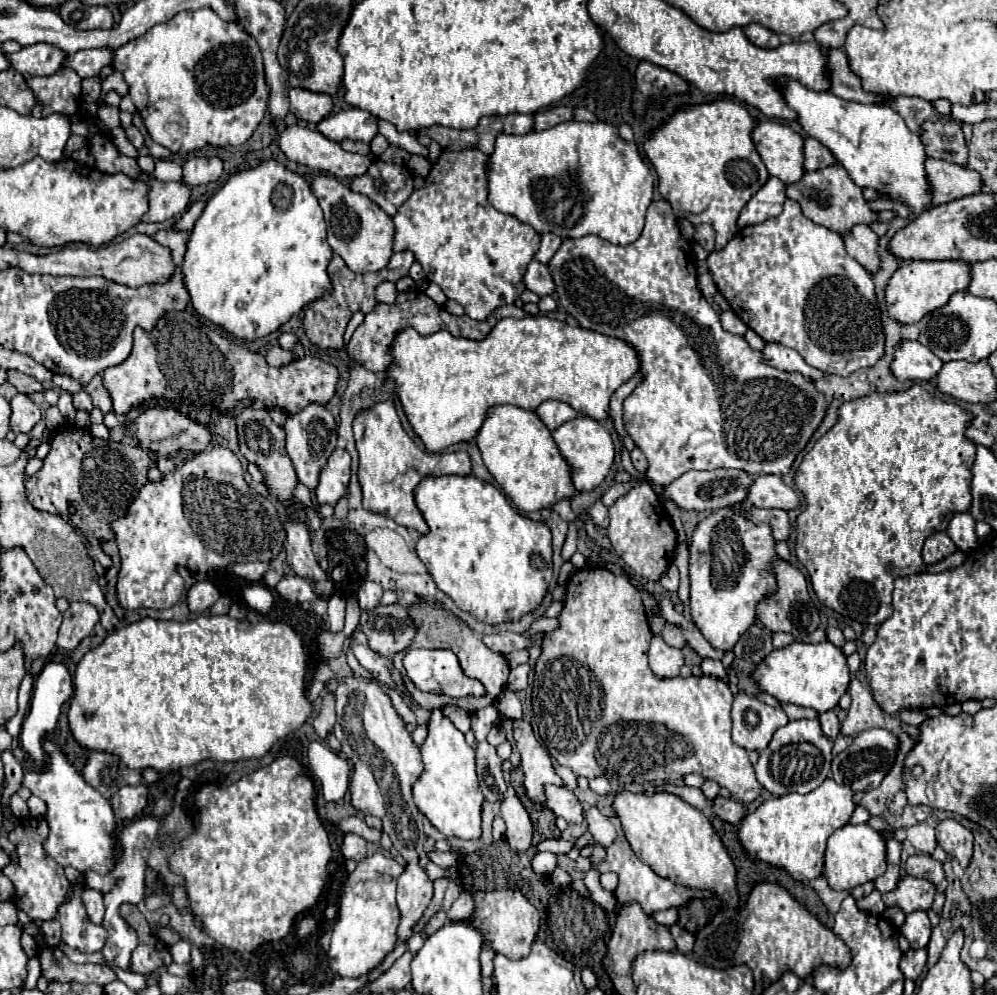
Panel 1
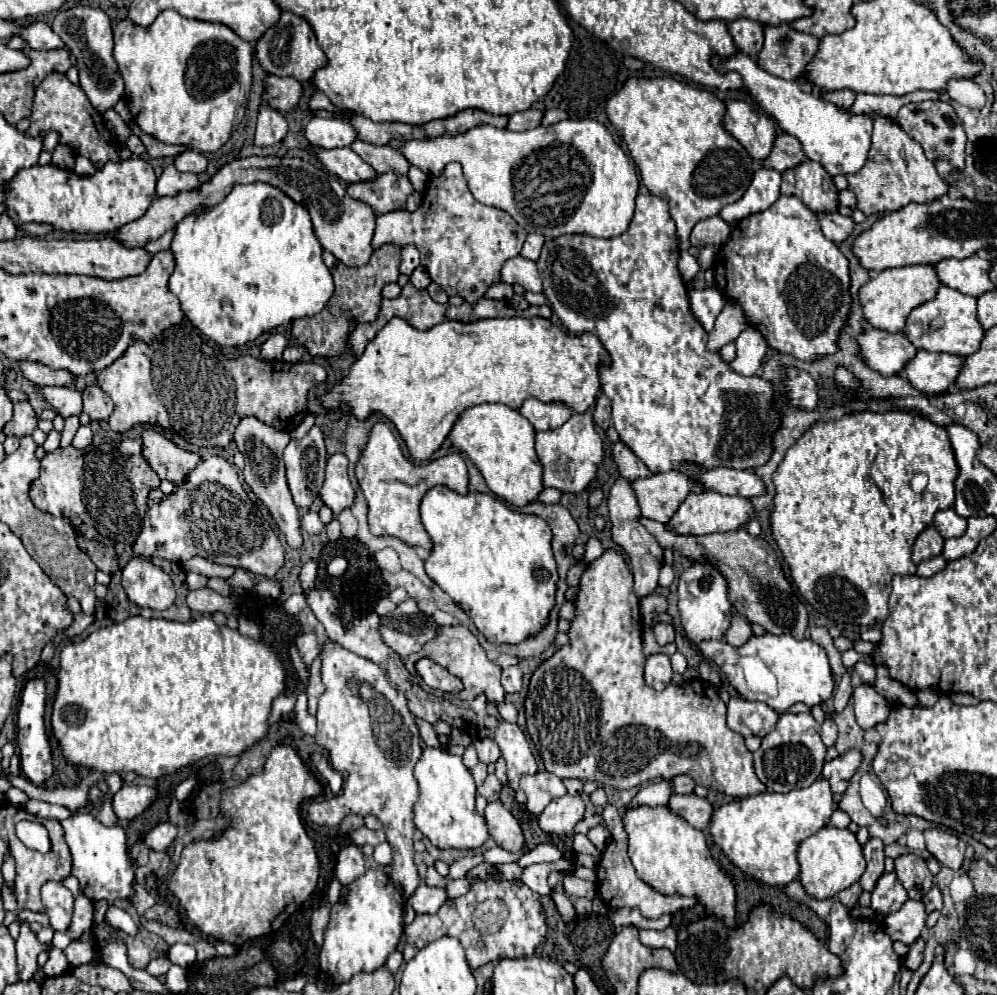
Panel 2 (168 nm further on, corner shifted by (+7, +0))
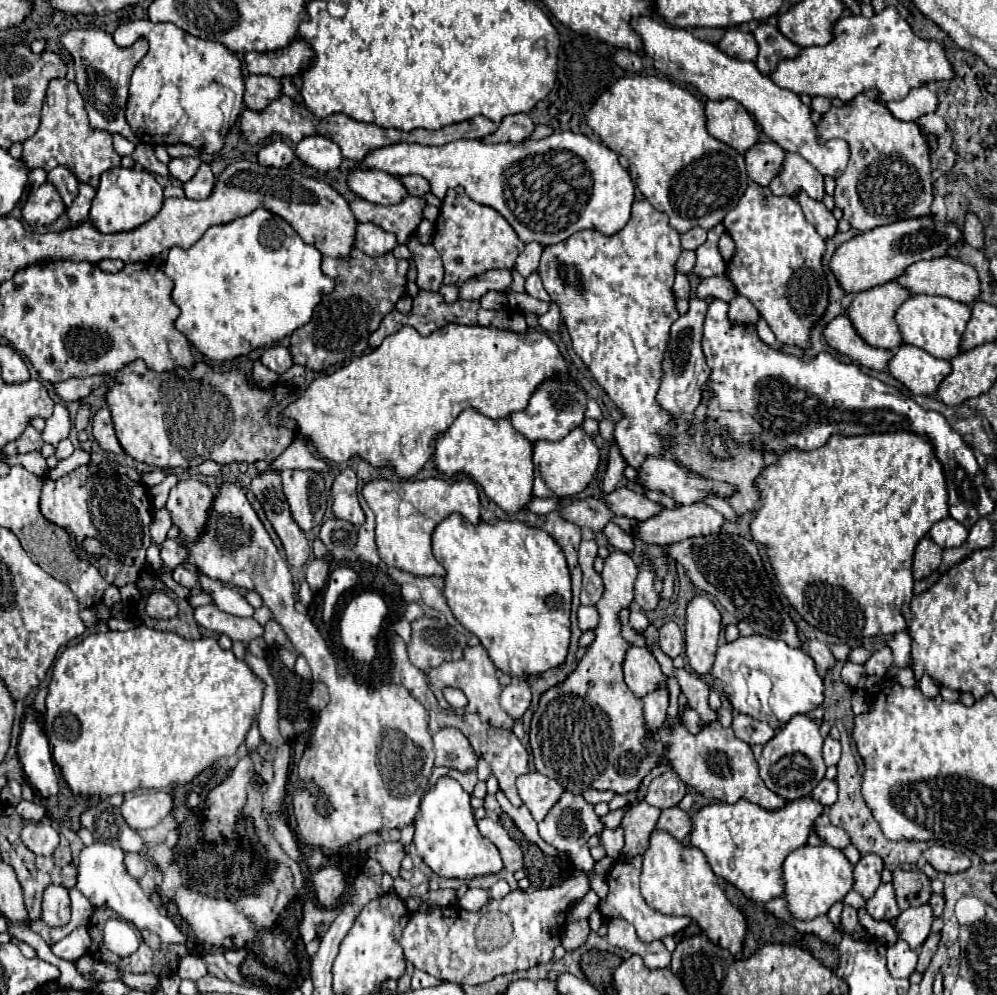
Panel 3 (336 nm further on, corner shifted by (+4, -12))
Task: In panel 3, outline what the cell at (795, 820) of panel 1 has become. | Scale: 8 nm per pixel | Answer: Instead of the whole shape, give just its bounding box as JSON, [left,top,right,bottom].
[689,797,823,903]

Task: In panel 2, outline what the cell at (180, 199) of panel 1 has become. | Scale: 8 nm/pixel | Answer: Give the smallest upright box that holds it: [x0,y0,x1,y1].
[156,165,198,197]

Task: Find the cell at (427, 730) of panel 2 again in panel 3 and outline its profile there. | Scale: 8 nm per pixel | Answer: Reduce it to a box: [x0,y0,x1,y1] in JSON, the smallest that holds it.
[433,729,479,771]

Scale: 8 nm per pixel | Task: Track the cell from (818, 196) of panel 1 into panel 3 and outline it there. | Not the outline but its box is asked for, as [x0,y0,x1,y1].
[769,151,825,199]

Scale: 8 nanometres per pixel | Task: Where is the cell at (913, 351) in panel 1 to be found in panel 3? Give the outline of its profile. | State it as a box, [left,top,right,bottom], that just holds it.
[823,315,891,371]

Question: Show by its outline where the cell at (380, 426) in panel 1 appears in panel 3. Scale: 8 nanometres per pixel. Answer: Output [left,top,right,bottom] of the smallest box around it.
[363,478,481,577]

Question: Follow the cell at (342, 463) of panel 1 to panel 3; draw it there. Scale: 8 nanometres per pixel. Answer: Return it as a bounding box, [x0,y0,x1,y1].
[331,469,365,525]

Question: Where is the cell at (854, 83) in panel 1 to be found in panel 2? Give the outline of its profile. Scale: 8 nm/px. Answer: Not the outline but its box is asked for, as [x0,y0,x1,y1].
[758,25,818,81]

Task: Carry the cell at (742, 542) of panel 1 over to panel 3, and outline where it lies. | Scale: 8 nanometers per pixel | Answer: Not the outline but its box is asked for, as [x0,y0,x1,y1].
[685,595,721,675]

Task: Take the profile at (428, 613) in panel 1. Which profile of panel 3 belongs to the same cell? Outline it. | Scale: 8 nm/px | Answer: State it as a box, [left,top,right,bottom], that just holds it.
[429,645,513,729]

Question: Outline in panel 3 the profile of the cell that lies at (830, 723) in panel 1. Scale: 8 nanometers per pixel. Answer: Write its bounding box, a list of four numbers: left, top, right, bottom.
[823,737,841,765]

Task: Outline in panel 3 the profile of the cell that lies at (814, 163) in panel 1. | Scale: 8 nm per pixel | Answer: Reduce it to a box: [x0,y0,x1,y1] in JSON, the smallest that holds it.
[745,141,783,185]

